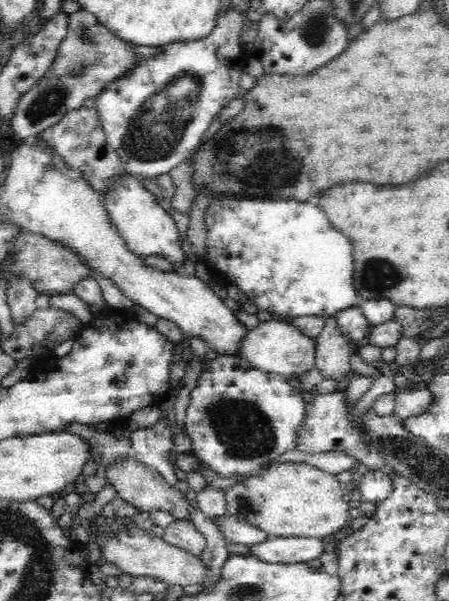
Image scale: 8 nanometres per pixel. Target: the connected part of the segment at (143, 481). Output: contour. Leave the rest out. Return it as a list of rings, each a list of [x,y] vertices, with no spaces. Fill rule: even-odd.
[[[128,455],[125,460],[112,463],[106,469],[107,483],[111,483],[115,489],[117,497],[122,497],[124,501],[134,505],[139,512],[169,511],[178,520],[190,520],[190,504],[186,496],[177,488],[164,480],[164,477],[154,469],[147,467],[138,461],[134,456]]]

